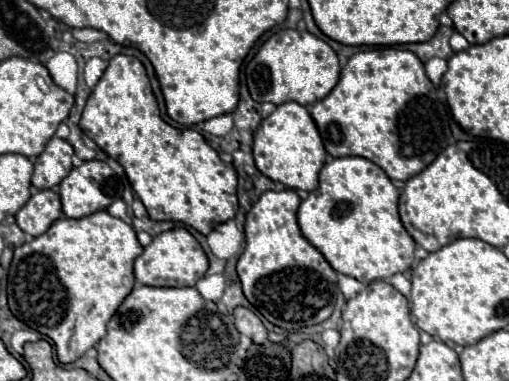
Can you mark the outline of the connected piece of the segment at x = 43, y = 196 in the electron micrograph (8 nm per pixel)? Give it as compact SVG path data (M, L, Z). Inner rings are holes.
M43 189L35 191L29 197L29 201L21 207L21 211L17 213L17 225L25 233L37 237L43 235L59 217L61 217L59 193L53 189Z

